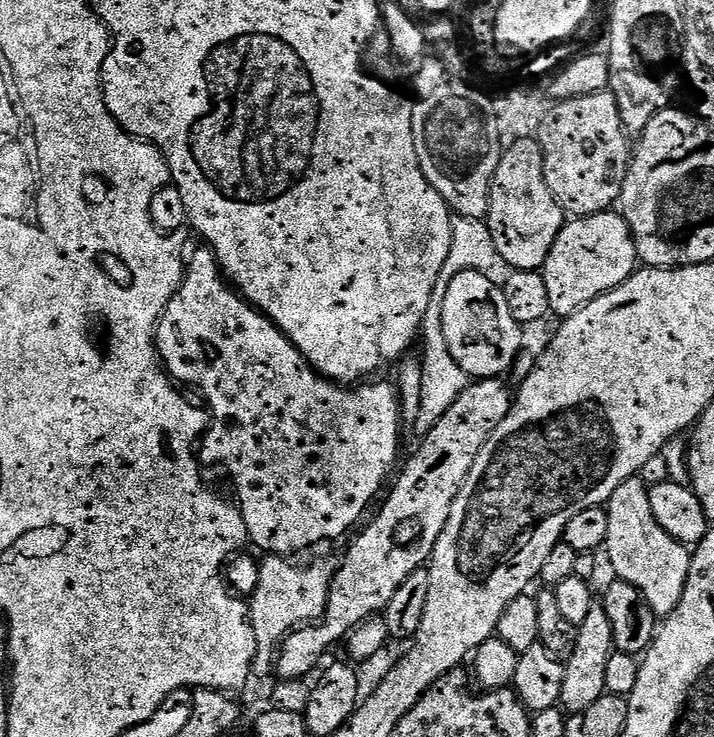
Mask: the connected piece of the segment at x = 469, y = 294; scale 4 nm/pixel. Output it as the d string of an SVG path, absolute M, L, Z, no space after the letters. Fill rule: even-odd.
M483 271L457 272L449 279L452 281L444 288L438 323L454 362L462 366L468 377L500 378L515 365L516 357L521 355L522 325L514 322L510 306L506 306L503 287L484 275L488 274Z

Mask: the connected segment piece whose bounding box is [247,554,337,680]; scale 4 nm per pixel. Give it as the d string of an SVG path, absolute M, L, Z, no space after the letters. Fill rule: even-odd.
M271 554L265 555L259 561L260 573L258 574L257 588L253 590L250 595L250 599L247 601L248 606L248 622L252 625L252 630L254 632L254 642L256 643L256 657L252 659L252 676L255 679L264 680L269 675L270 677L274 672L274 665L276 662L276 654L279 649L280 643L282 643L285 638L289 636L292 632L295 632L296 629L305 627L313 622L319 621L320 617L323 616L326 606L328 605L328 595L330 594L330 586L332 585L332 578L336 575L337 565L327 564L324 560L316 560L313 564L296 564L300 562L293 562L291 559L285 558L283 556L273 556Z

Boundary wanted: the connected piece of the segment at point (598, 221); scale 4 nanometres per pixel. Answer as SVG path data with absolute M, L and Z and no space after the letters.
M619 211L569 219L558 234L543 266L548 311L567 318L582 310L594 298L622 286L637 271L636 243L628 223Z

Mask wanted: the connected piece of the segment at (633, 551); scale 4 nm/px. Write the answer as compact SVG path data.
M640 478L622 482L618 490L608 499L608 529L604 538L604 548L612 563L615 579L637 589L640 597L647 602L649 610L657 618L667 618L678 606L682 590L692 561L689 549L680 544L655 521L648 498L649 485Z

